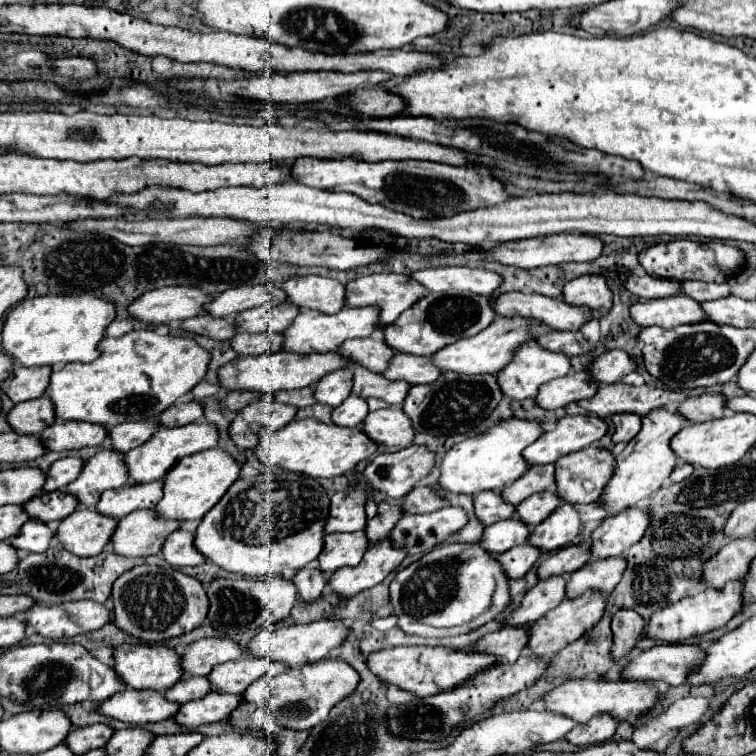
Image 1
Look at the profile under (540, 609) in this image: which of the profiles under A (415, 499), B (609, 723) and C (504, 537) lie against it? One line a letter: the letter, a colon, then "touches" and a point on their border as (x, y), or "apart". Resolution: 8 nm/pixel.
A: apart
B: apart
C: apart

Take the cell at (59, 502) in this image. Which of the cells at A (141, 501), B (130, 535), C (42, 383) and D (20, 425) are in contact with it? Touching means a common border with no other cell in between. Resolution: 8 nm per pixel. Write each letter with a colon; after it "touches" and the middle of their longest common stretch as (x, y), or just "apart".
A: apart
B: apart
C: apart
D: apart

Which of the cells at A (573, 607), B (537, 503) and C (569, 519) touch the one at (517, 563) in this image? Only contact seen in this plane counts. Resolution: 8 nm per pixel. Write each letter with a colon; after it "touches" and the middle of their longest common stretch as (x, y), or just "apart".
A: apart
B: apart
C: touches (535, 546)

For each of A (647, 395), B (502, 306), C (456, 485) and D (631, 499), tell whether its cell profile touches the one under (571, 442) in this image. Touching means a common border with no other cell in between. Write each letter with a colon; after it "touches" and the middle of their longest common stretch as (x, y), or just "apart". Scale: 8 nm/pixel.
A: touches (596, 414)
B: apart
C: touches (529, 445)
D: apart

